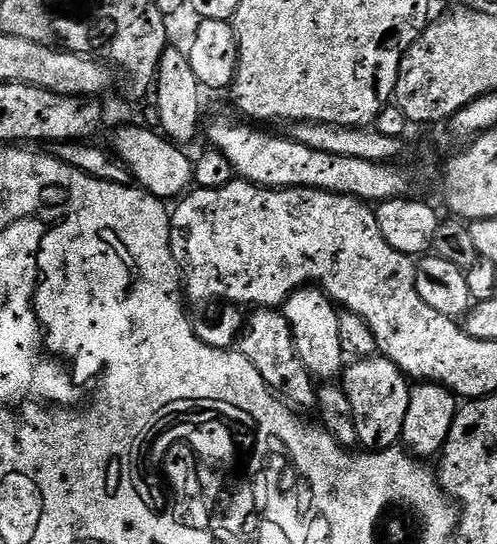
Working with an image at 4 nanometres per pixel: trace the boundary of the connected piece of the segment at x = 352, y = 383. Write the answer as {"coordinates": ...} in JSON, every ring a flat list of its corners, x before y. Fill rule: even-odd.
{"coordinates":[[362,356,345,367,340,375,340,385,352,406,352,416,357,441,362,441,367,451,381,452,399,445,404,428,404,416,408,412,408,400,412,389,402,370,387,358]]}

